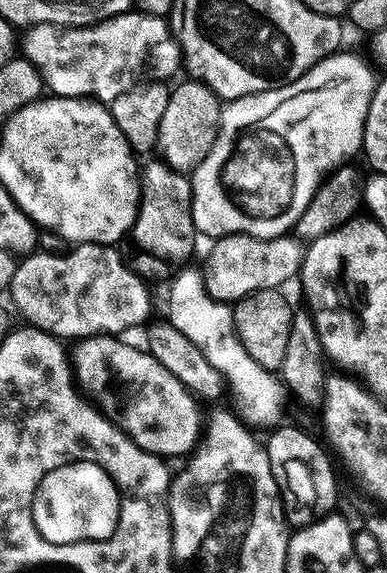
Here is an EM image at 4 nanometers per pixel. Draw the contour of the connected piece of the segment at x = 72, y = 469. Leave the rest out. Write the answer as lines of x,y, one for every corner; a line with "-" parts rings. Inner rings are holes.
70,461
66,464
66,472
54,469
45,475
32,497
31,515
36,529
48,529
48,521
52,521
52,517
56,517
56,521
52,521
52,529
56,529
56,525
68,525
68,517
72,517
72,529
68,529
68,533
52,533
53,543
74,545
80,541
108,538
116,530
120,518
120,490
105,469
92,461
-
47,489
60,501
43,497
-
60,517
64,517
64,521
60,521

